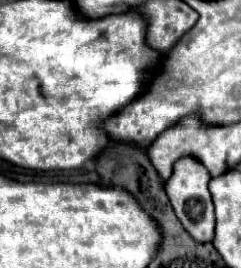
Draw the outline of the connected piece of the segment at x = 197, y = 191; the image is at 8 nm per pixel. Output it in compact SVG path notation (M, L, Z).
M184 156L174 164L174 172L166 182L166 194L170 198L170 204L180 218L182 226L192 234L198 242L210 242L214 238L214 206L208 192L210 172L192 156Z

